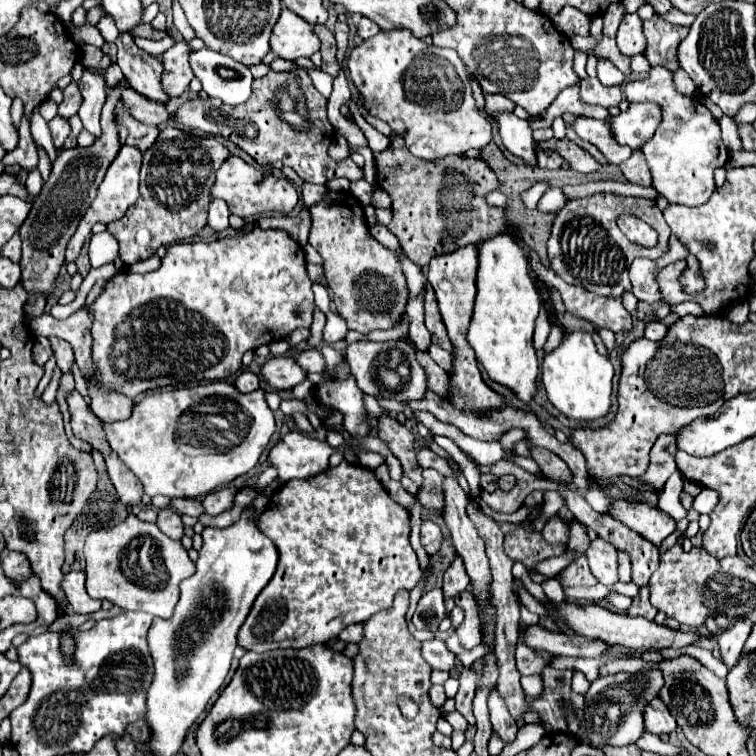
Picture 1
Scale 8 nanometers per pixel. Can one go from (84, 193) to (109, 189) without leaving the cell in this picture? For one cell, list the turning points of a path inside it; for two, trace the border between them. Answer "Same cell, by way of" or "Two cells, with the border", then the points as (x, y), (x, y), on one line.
Two cells, with the border (74, 232), (76, 232), (84, 212), (94, 201), (98, 186), (100, 186), (101, 181), (104, 179), (110, 164), (121, 152)

